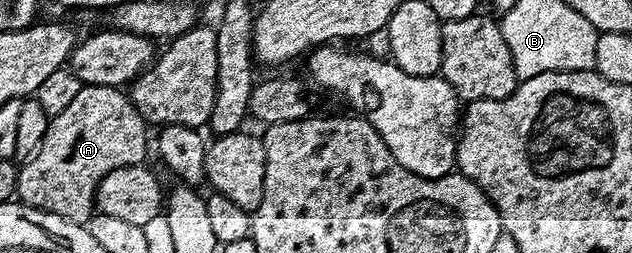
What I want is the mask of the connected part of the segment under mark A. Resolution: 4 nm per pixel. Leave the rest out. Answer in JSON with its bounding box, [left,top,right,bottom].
[16,85,146,224]

